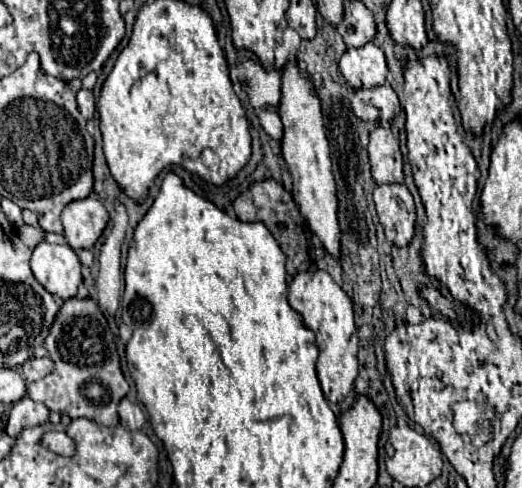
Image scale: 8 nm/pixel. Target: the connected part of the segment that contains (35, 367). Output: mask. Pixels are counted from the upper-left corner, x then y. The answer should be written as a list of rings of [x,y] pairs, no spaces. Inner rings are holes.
[[[43,357],[43,359],[29,359],[23,367],[21,367],[21,373],[27,381],[37,381],[45,375],[49,375],[53,371],[53,363],[49,357]]]

